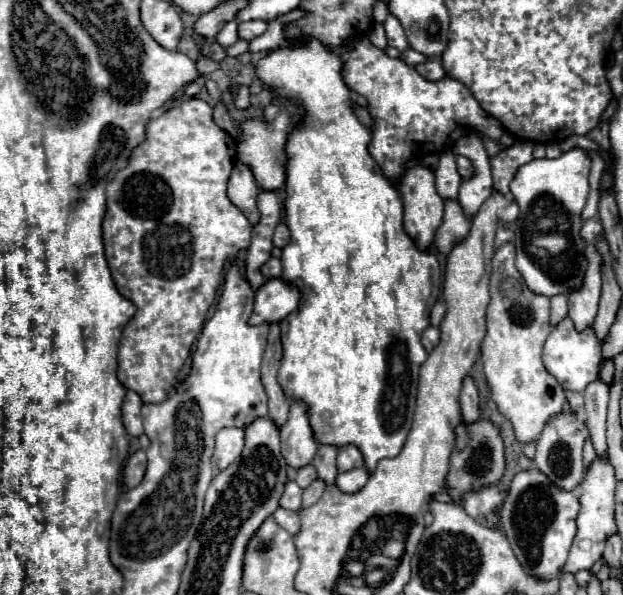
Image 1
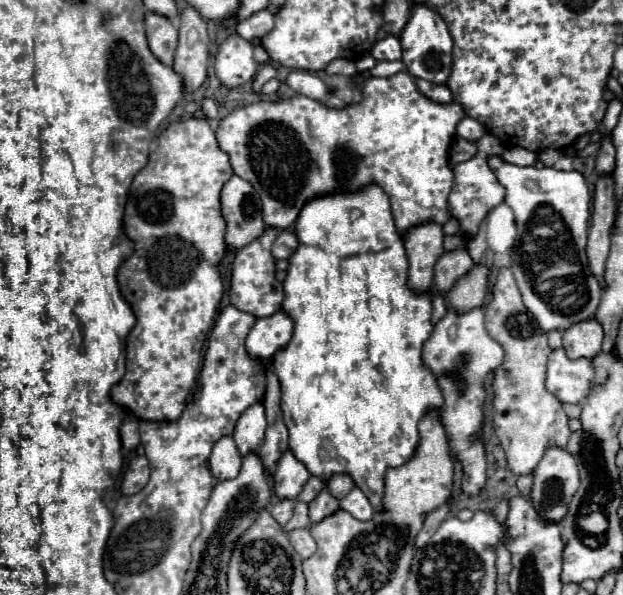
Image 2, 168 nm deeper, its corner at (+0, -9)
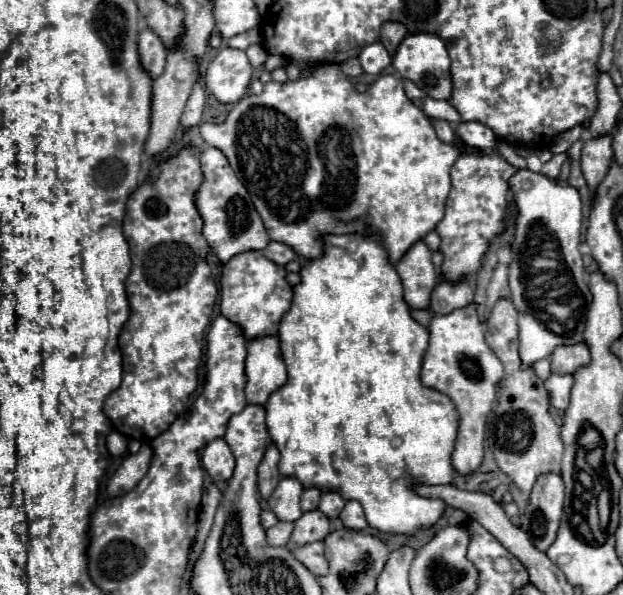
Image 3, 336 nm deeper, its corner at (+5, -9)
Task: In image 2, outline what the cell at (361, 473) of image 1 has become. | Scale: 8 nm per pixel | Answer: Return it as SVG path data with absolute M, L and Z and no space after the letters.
M353 487L351 489L351 493L349 495L345 495L343 499L341 499L341 509L343 511L347 511L347 513L351 513L355 519L359 519L359 521L369 521L371 517L373 517L373 507L371 507L371 503L369 503L369 499L363 495L363 491L359 491L357 487Z

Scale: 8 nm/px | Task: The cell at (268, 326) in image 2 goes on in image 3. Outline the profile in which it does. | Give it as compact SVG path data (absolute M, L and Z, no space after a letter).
M264 335L246 345L246 399L264 405L268 395L286 383L286 367L280 353L280 339Z

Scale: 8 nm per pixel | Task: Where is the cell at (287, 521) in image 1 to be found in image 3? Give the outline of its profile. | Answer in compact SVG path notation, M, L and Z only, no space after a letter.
M314 541L314 543L306 543L306 547L294 547L294 557L314 575L324 575L328 565L324 559L324 545L322 541Z

